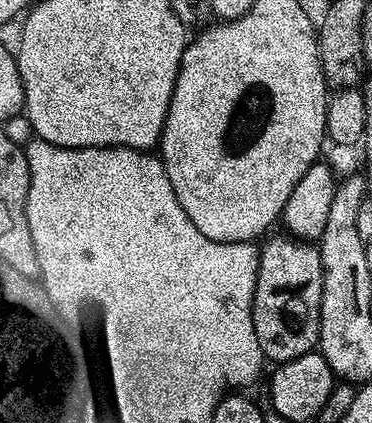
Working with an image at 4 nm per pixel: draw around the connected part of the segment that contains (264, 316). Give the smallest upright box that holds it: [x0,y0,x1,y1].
[252,236,324,365]

